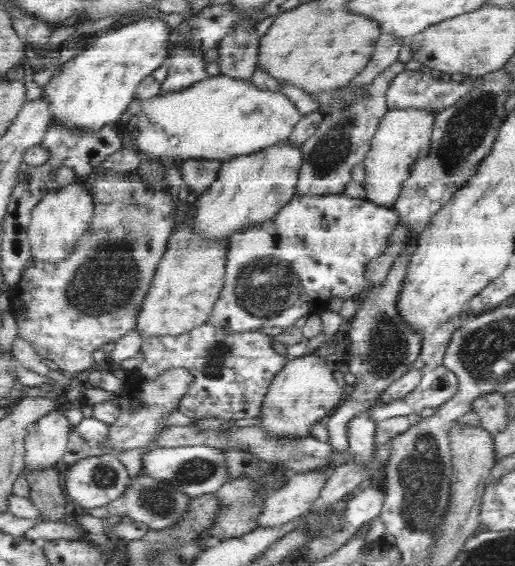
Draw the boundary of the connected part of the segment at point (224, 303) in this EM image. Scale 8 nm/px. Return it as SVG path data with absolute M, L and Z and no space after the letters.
M324 195L324 197L296 197L284 205L282 211L274 217L276 235L262 235L259 229L250 229L242 235L229 240L225 259L224 289L216 301L208 325L216 332L226 336L272 329L288 328L299 319L310 318L322 313L332 299L358 302L372 289L372 283L366 275L368 265L382 257L388 249L392 233L400 225L399 213L370 203L361 198L349 198L342 195Z

